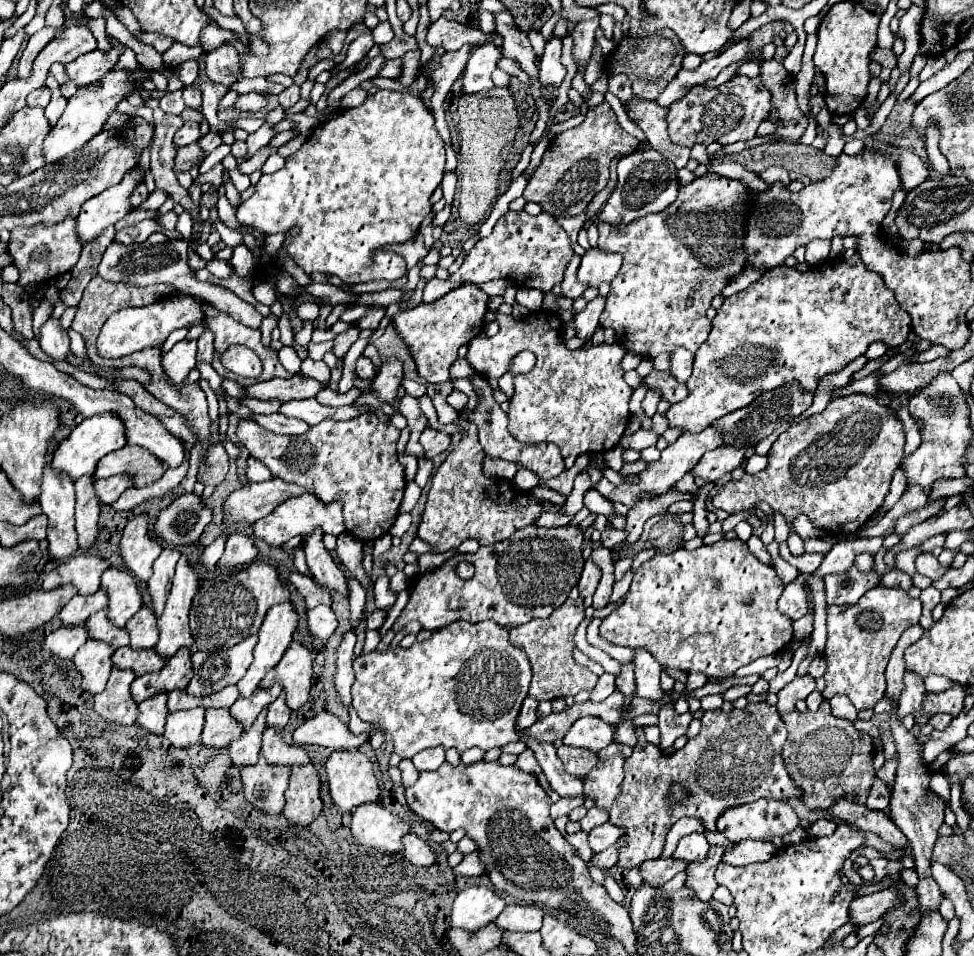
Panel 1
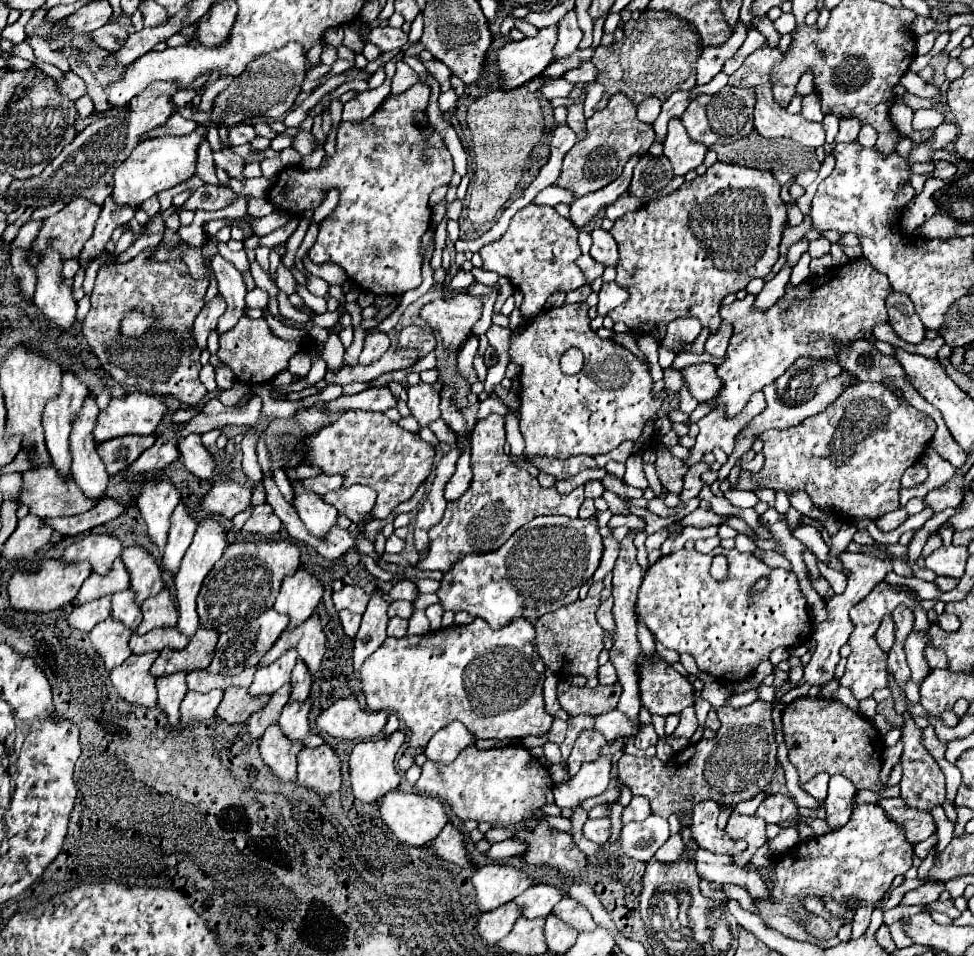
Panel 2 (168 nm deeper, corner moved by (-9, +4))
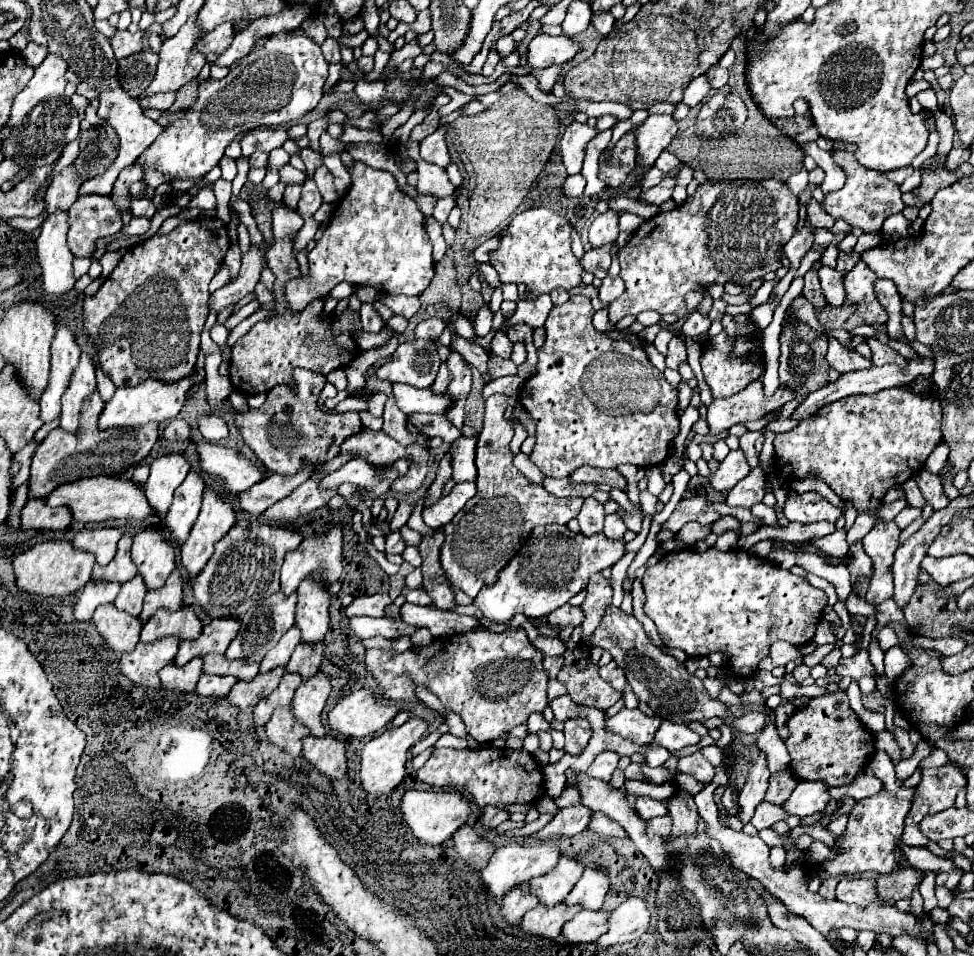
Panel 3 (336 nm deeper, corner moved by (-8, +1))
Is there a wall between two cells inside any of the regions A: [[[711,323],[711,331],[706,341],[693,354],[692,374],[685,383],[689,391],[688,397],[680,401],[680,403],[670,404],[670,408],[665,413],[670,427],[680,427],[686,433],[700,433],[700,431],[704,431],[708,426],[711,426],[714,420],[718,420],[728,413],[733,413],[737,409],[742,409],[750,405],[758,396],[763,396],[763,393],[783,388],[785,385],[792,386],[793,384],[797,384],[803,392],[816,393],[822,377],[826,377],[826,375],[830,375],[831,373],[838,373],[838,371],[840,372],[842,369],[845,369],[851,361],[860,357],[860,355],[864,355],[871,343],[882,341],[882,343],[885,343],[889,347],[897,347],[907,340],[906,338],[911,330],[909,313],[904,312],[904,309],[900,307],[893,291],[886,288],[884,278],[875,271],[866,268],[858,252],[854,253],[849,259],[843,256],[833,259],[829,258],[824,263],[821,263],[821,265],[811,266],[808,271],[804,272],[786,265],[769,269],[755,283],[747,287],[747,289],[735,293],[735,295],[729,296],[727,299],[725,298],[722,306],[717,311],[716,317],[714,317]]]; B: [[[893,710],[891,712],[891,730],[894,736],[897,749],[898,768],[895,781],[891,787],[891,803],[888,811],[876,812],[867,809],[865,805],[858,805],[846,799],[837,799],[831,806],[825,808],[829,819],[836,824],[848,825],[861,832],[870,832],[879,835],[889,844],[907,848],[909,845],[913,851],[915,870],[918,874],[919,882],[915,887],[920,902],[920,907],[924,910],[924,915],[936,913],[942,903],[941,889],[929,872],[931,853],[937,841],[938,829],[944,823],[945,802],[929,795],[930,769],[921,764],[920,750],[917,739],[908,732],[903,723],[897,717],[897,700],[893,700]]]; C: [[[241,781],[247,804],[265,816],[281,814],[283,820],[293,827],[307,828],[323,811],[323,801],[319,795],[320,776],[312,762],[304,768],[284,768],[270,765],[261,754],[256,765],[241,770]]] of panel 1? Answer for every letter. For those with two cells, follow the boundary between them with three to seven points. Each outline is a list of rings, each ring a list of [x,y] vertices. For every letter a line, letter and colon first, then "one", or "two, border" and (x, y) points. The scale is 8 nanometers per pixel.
A: one
B: two, border (888, 811), (891, 820), (910, 844)
C: two, border (291, 768), (288, 784), (284, 792), (284, 803), (280, 811), (281, 813)

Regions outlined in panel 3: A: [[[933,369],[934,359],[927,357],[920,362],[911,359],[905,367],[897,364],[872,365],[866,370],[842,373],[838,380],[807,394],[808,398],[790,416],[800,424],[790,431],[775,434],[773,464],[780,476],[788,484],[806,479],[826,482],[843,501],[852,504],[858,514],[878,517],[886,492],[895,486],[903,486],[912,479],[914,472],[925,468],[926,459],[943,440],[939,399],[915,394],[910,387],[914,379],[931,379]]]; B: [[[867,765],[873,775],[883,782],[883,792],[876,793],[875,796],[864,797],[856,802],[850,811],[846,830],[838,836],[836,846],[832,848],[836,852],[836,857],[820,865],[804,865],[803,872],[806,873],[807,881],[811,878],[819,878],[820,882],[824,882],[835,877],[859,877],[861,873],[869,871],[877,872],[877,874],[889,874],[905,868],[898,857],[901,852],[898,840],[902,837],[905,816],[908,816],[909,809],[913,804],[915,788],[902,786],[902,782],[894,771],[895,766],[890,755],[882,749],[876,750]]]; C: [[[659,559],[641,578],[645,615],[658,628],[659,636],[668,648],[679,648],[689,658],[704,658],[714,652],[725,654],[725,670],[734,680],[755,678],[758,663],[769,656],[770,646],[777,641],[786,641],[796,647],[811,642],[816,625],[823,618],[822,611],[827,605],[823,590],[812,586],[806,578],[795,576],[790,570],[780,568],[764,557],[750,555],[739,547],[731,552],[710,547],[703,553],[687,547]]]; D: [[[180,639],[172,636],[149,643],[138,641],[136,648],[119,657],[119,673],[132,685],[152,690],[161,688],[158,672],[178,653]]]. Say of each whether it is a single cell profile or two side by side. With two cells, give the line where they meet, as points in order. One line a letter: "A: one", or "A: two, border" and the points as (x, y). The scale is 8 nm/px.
A: two, border (909, 386), (894, 386), (873, 394), (853, 394), (837, 399), (799, 421)
B: one
C: one
D: one

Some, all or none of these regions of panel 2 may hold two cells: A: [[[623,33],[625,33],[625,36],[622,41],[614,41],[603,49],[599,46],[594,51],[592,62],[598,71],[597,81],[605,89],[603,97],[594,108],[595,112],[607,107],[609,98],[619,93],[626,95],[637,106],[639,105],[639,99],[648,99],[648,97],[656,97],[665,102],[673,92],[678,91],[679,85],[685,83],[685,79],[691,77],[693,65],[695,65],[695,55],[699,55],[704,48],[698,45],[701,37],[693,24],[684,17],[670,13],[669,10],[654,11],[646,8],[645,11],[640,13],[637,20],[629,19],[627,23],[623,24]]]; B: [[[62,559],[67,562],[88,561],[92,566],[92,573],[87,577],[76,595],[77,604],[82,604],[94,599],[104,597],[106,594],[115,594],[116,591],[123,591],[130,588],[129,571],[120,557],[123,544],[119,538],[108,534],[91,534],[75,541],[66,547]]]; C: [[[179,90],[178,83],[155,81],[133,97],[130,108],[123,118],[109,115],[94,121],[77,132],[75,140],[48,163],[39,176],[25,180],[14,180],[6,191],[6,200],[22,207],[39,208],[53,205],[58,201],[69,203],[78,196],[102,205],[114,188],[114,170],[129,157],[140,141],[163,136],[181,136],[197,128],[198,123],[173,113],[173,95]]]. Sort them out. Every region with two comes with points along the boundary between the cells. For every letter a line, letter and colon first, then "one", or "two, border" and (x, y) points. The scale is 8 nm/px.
A: one
B: two, border (119, 556), (112, 562), (105, 573), (92, 572)
C: two, border (173, 113), (162, 124), (146, 130), (139, 137), (140, 140)

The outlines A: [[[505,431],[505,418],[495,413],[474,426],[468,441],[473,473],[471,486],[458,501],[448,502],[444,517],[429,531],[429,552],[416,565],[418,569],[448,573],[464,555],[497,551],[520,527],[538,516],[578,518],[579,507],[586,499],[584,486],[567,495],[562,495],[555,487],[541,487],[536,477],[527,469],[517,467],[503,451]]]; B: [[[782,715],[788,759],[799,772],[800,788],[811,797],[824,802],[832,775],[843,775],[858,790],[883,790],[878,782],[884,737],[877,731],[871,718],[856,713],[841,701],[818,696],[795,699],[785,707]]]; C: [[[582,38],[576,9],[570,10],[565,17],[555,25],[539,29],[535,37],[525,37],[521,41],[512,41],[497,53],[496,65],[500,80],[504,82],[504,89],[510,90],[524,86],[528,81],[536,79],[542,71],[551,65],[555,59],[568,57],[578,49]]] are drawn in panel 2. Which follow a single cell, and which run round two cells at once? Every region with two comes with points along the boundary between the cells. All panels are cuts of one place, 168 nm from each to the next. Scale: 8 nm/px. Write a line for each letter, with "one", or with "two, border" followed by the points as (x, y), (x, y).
A: one
B: two, border (830, 775), (820, 772), (800, 784)
C: two, border (557, 24), (557, 39), (553, 48), (553, 55), (556, 58)

